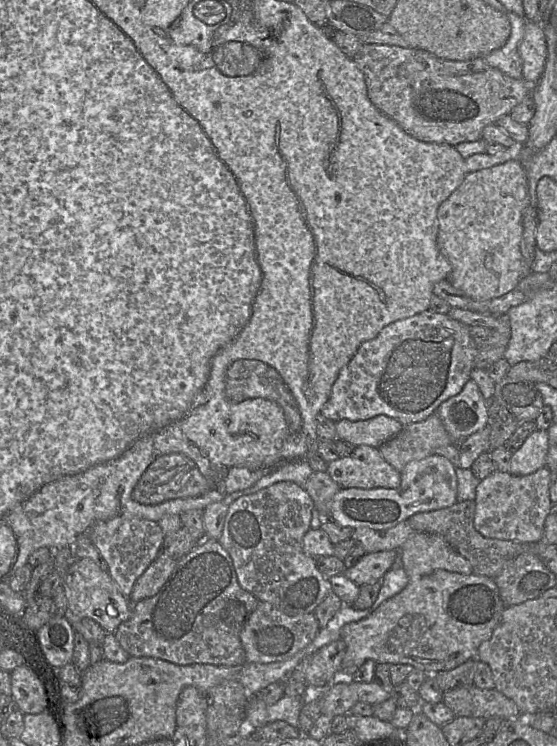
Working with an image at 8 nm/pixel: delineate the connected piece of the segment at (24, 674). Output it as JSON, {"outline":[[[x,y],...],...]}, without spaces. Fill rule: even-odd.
{"outline":[[[25,663],[10,672],[11,697],[15,709],[25,714],[38,714],[47,710],[47,691],[33,670]]]}

